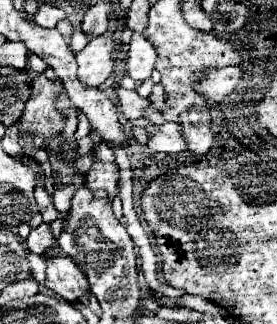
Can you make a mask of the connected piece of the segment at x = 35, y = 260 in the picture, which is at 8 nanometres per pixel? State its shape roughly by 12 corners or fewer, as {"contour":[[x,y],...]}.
{"contour":[[28,254],[39,292],[60,299],[46,288],[46,260],[40,255]]}

